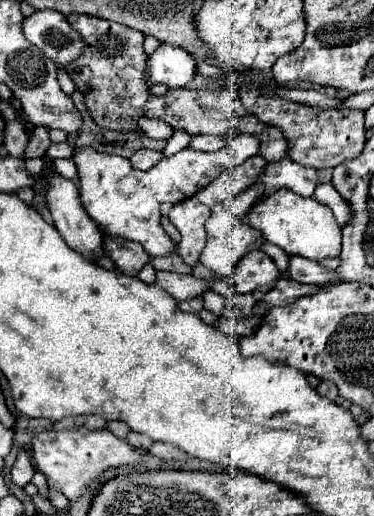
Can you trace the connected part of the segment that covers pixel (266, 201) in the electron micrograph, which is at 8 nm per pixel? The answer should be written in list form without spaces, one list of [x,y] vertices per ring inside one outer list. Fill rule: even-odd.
[[[280,188],[268,196],[262,196],[244,216],[244,224],[256,228],[264,238],[280,246],[288,256],[304,256],[308,260],[322,260],[340,254],[340,228],[332,216],[332,210],[318,200],[302,198],[288,188]]]

